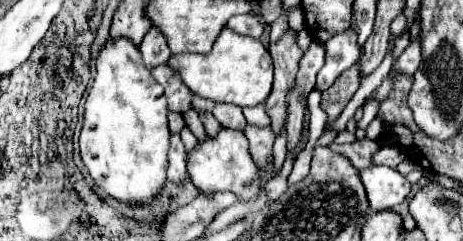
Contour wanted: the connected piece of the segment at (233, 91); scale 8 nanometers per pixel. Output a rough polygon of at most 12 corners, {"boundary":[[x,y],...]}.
{"boundary":[[228,27],[210,53],[172,55],[192,93],[252,107],[272,89],[260,39]]}

